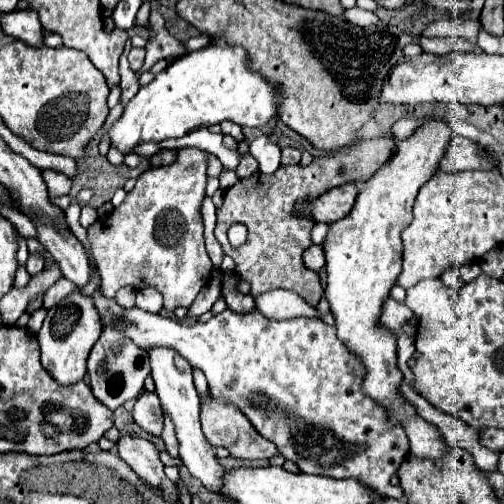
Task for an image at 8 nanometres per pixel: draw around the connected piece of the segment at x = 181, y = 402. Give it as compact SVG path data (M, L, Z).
M153 346L147 350L149 352L149 362L151 362L151 376L155 382L155 392L163 404L163 408L169 412L177 440L179 440L179 458L195 476L201 480L201 484L213 492L215 496L223 496L223 476L225 468L219 464L215 456L215 448L207 442L207 438L201 432L201 422L199 422L199 394L193 386L193 376L191 376L191 364L179 356L173 348L163 348L163 346Z

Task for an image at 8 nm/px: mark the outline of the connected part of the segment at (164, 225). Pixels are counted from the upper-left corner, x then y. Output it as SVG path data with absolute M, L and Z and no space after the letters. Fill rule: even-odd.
M195 146L177 150L173 164L145 170L121 206L87 228L91 252L103 280L103 296L115 298L115 292L123 286L135 290L153 286L163 294L167 312L193 304L213 270L205 252L201 218L207 158L207 152Z

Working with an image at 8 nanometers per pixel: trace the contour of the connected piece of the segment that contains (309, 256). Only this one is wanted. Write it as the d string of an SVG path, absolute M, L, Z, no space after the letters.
M309 246L303 252L303 264L307 264L309 270L321 270L325 266L325 254L323 254L323 246Z

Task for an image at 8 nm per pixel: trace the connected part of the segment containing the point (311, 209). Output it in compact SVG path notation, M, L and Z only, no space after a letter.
M343 184L337 188L331 188L331 192L323 192L321 196L317 196L315 200L299 200L299 204L295 204L295 214L299 216L307 216L309 220L325 222L325 224L333 224L339 218L345 218L357 198L357 188L355 184Z

